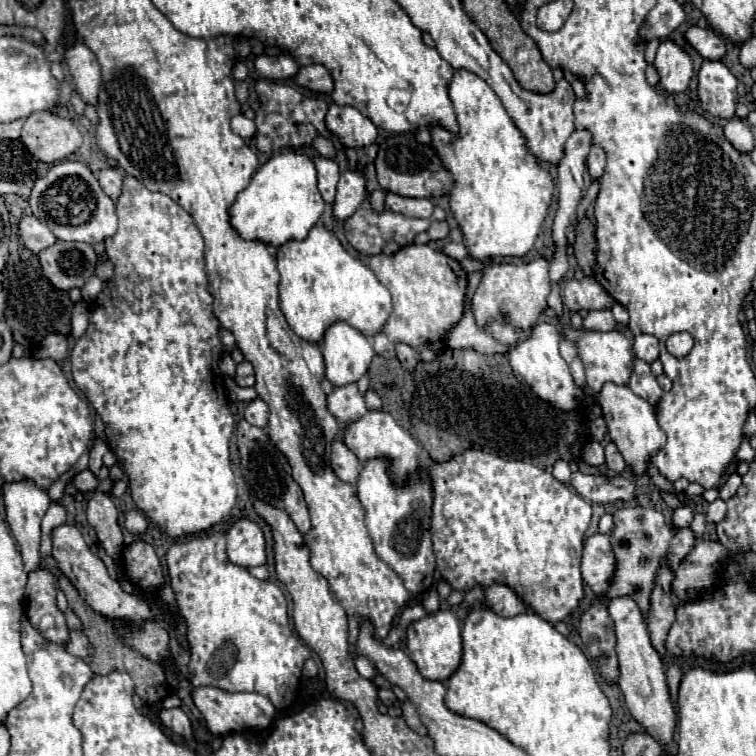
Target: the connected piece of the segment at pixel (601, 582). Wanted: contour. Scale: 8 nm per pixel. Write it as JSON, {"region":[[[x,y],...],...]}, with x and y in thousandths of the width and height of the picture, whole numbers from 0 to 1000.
{"region":[[[786,706],[772,717],[770,733],[770,765],[786,780],[786,786],[799,786],[807,775],[807,765],[812,759],[812,733],[807,722],[804,706]]]}

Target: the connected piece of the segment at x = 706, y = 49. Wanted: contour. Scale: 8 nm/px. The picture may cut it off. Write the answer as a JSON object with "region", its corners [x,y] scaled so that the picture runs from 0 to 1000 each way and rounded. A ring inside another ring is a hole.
{"region":[[[918,34],[907,42],[907,50],[937,79],[952,79],[960,71],[960,53],[944,40]]]}

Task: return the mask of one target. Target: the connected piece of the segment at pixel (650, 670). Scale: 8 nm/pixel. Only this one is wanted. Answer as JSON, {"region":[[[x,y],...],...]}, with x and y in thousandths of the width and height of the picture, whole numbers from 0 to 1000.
{"region":[[[799,791],[799,796],[804,799],[807,817],[815,825],[815,844],[817,844],[815,862],[817,862],[817,876],[820,876],[817,907],[828,923],[828,934],[833,944],[841,950],[841,955],[852,960],[854,971],[865,974],[865,979],[870,979],[870,984],[876,984],[876,989],[884,992],[894,971],[894,942],[886,926],[886,910],[881,902],[878,878],[870,862],[860,852],[852,815],[847,812],[841,796],[833,791],[812,791],[812,794]]]}

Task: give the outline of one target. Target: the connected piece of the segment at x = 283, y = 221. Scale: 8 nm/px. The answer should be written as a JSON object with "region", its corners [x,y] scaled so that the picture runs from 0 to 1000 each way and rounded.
{"region":[[[373,198],[333,233],[325,251],[304,272],[304,294],[325,317],[347,317],[370,325],[381,317],[402,317],[429,280],[421,254],[421,228],[413,209],[397,198]]]}

